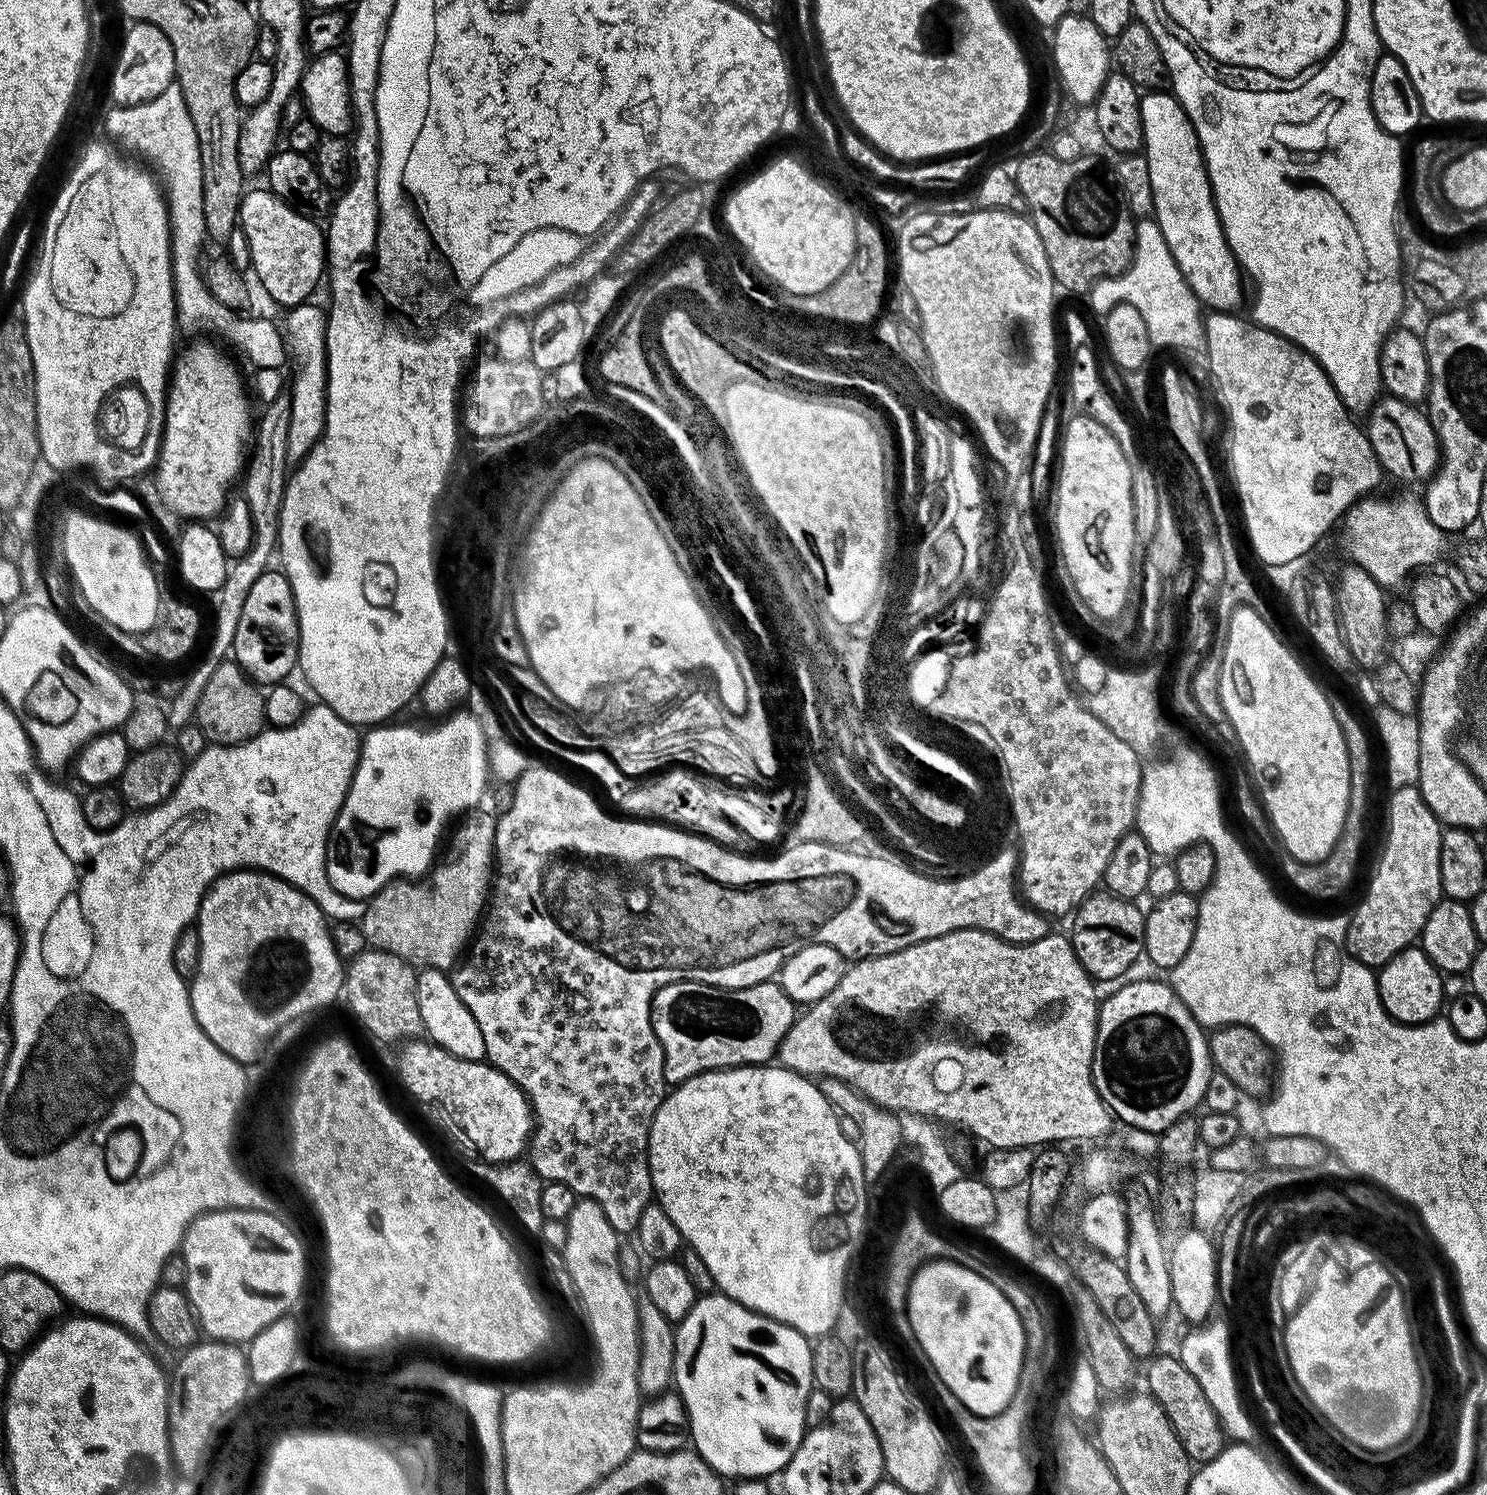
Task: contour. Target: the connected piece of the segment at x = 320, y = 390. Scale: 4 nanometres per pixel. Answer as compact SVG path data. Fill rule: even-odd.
M305 302L287 309L285 316L288 317L284 324L282 320L291 359L296 359L296 377L290 381L292 413L288 423L288 459L292 462L303 460L305 454L320 440L324 432L324 410L328 407L328 351L324 345L328 317L323 307L320 309L312 303Z

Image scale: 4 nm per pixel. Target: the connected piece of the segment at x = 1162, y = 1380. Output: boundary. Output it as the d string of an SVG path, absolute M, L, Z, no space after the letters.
M1175 1355L1159 1356L1147 1361L1147 1391L1161 1404L1174 1434L1185 1448L1189 1459L1192 1462L1212 1461L1226 1447L1226 1433L1220 1424L1218 1414L1204 1397L1202 1386L1198 1384L1193 1374L1186 1370L1181 1360Z

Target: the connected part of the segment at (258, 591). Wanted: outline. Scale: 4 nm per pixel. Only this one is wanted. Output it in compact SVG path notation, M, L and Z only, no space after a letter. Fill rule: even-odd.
M266 571L250 586L246 606L242 606L242 618L238 618L232 652L236 664L260 686L287 681L292 668L294 672L300 658L300 621L296 618L296 598L283 571Z

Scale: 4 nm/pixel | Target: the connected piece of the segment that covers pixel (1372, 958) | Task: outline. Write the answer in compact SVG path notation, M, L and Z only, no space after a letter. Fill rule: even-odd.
M1419 787L1398 789L1389 796L1388 812L1400 816L1400 820L1390 825L1384 836L1384 849L1372 868L1368 889L1360 905L1350 912L1348 933L1344 935L1349 957L1373 970L1383 968L1394 954L1417 943L1430 910L1442 899L1440 821L1426 806Z

